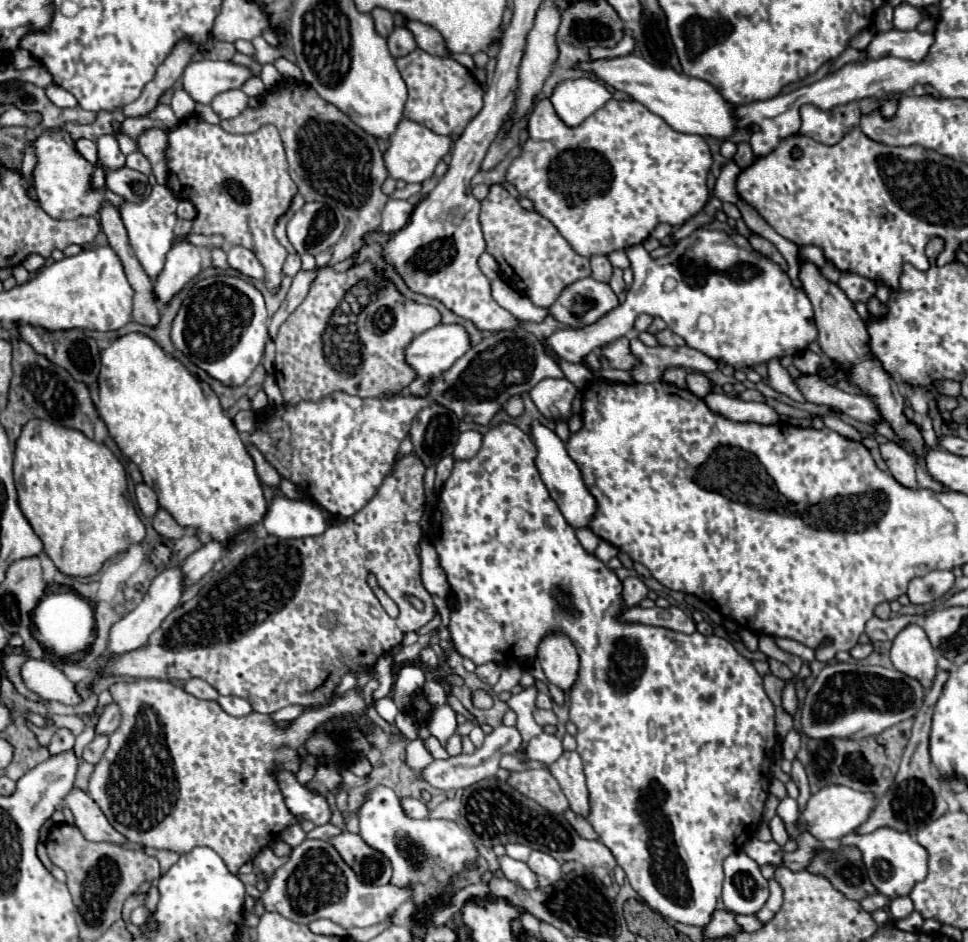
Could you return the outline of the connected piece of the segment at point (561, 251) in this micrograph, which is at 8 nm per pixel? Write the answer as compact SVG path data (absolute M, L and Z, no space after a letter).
M493 184L489 196L481 202L479 220L487 242L487 252L495 256L501 278L511 282L537 306L549 308L569 284L591 274L589 258L575 254L575 250L547 218L521 208L517 198L513 198L499 184Z

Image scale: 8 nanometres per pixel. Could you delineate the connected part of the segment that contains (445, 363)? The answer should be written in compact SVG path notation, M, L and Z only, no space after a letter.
M437 324L411 340L411 344L405 348L405 362L415 370L417 376L437 378L469 348L469 336L463 326Z

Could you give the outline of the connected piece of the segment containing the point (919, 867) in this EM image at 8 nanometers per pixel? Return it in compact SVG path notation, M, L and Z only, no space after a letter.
M879 828L871 834L855 834L853 844L863 852L863 862L871 884L879 894L889 896L891 900L907 896L913 886L927 876L927 850L909 834L897 832L893 828Z

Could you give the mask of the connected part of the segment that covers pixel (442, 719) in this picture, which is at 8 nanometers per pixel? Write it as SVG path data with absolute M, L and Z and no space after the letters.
M443 704L441 708L437 708L433 714L431 714L431 720L427 724L429 732L435 734L441 744L445 744L445 740L455 732L457 728L457 720L455 720L455 710L449 706L449 704Z

